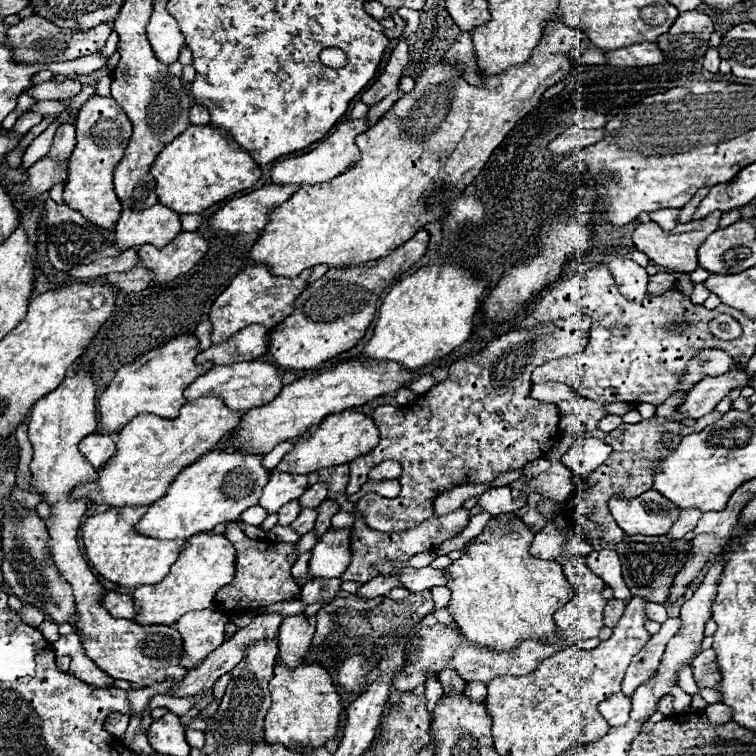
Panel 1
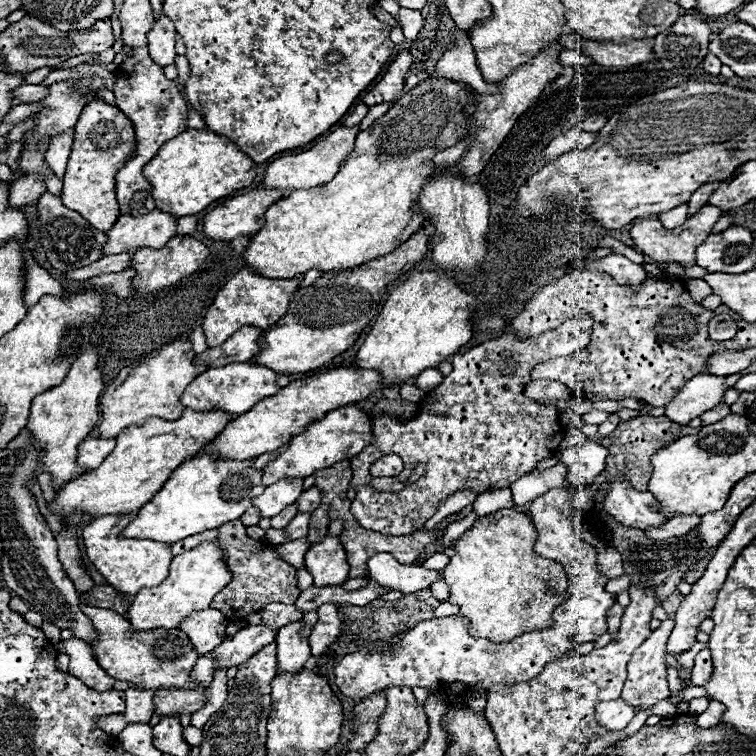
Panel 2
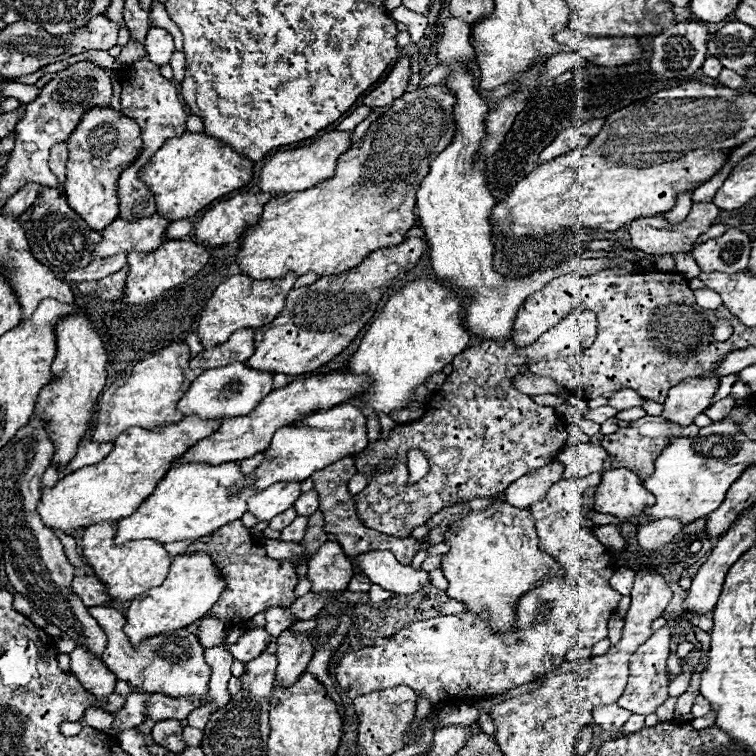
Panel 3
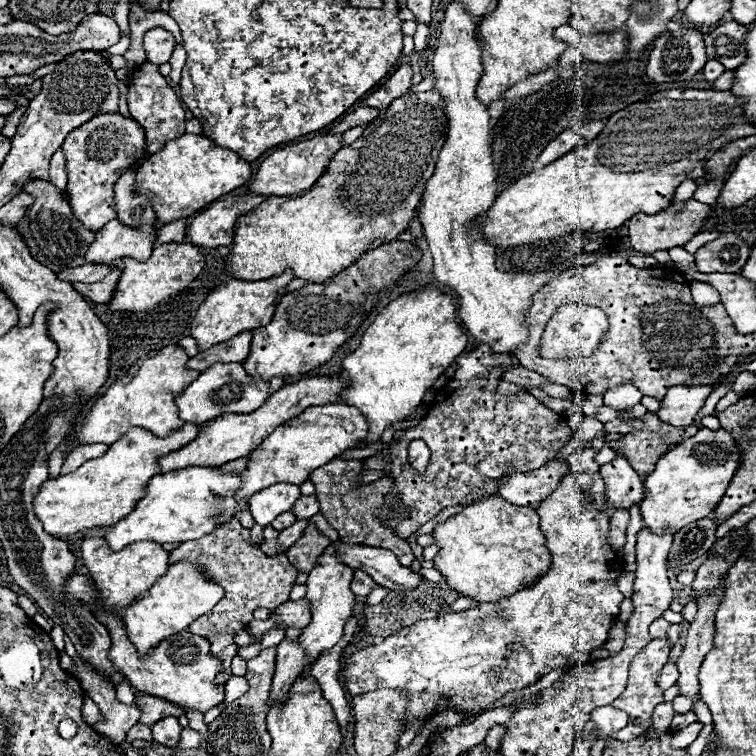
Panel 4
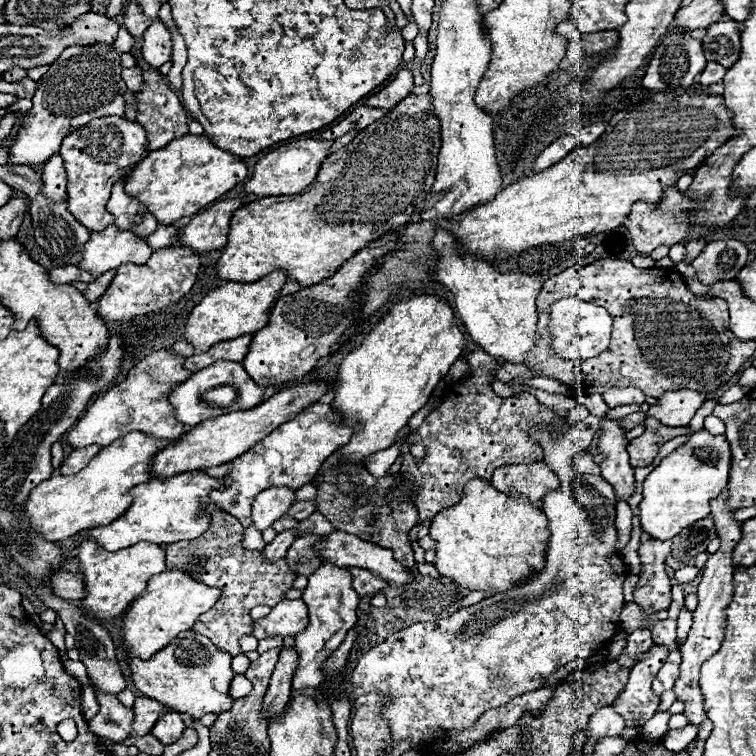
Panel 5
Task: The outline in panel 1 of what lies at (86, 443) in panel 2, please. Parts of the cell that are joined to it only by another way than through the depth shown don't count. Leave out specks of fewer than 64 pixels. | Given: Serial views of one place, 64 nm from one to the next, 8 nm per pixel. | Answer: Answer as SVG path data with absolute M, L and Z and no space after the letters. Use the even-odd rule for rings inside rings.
M88 434L78 444L78 448L94 468L100 468L116 452L116 442L110 436L104 436L104 434Z

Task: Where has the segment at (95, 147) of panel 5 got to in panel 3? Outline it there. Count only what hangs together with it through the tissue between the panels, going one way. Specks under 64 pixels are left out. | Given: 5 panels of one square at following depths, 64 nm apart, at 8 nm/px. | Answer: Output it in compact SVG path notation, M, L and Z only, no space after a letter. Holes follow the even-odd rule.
M90 108L84 112L82 122L70 134L68 142L68 170L64 182L64 196L70 208L90 224L94 230L104 230L118 218L116 180L142 150L140 128L134 120L114 108Z

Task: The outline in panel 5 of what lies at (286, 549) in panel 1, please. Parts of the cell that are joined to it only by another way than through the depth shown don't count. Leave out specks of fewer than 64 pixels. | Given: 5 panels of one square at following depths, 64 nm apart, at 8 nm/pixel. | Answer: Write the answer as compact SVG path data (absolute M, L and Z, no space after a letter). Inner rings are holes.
M212 506L206 508L206 512L210 512L212 518L210 532L202 534L198 540L182 540L178 544L168 544L166 564L168 568L182 568L190 572L190 576L198 582L222 590L222 598L218 600L218 604L214 604L210 612L202 614L192 630L210 638L220 652L236 656L242 652L238 640L246 634L252 634L254 620L250 618L250 610L254 606L274 608L274 604L284 600L284 592L292 588L296 572L288 568L284 558L268 562L260 550L246 550L242 546L244 528L238 522L238 518Z

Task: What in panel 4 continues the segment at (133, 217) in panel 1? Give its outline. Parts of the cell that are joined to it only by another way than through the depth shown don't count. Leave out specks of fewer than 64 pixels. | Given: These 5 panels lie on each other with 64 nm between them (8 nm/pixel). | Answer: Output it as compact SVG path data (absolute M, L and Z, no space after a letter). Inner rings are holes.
M110 220L100 232L96 232L94 244L86 254L86 262L110 264L110 260L118 260L124 256L132 256L136 260L148 260L154 250L156 232L162 224L142 224L138 228L130 228L120 224L118 220Z

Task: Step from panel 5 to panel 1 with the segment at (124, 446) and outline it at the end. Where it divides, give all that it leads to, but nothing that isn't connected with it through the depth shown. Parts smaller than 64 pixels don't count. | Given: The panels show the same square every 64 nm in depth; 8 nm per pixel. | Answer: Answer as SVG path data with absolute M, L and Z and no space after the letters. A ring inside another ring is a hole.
M202 396L194 402L188 402L174 420L154 414L140 414L118 432L116 452L106 462L106 470L100 472L98 480L76 488L74 496L88 496L90 504L96 506L152 504L164 496L172 480L176 480L184 468L212 450L222 436L232 432L240 424L240 418L242 412L230 410L218 396Z

